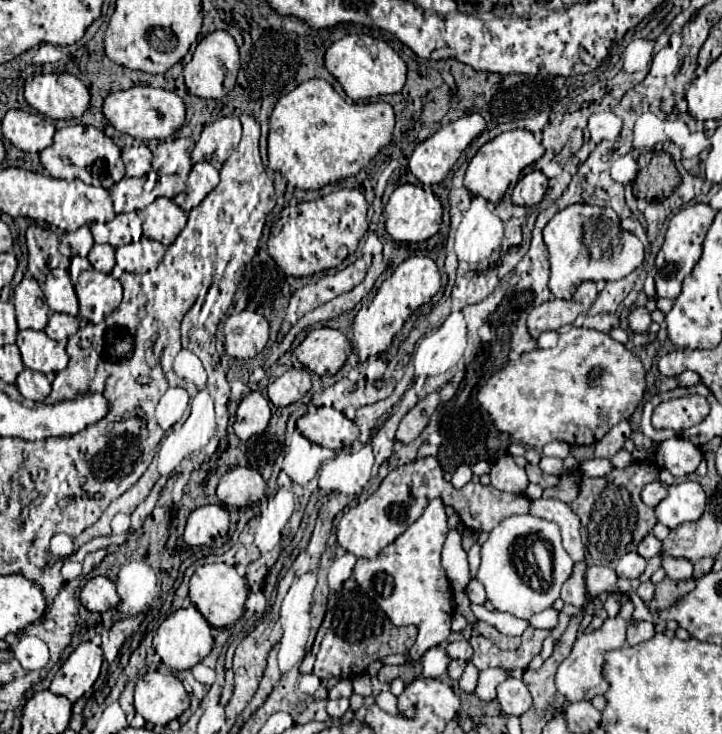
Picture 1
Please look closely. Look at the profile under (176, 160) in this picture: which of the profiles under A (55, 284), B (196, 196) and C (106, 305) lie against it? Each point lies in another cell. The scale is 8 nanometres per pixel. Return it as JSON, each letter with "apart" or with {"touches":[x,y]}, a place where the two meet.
{"A":"apart","B":{"touches":[189,171]},"C":"apart"}

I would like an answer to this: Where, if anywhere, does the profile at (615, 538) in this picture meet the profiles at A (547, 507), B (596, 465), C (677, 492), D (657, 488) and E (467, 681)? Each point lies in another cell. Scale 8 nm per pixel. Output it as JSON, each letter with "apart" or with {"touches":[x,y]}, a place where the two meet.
{"A":{"touches":[579,530]},"B":{"touches":[597,476]},"C":{"touches":[655,515]},"D":{"touches":[641,495]},"E":"apart"}

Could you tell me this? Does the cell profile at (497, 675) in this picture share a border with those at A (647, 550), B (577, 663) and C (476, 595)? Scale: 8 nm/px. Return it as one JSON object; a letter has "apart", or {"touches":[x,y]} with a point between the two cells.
{"A":"apart","B":"apart","C":"apart"}

